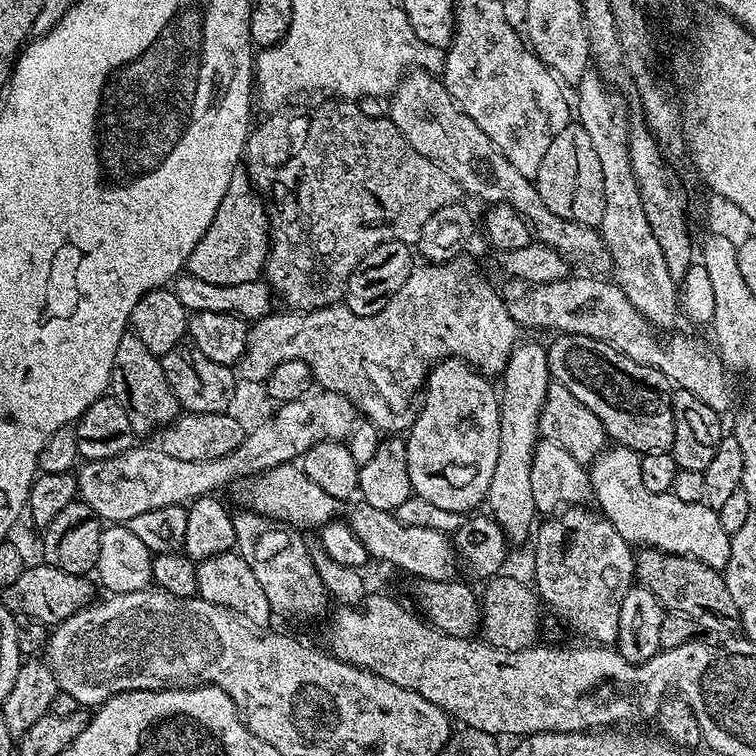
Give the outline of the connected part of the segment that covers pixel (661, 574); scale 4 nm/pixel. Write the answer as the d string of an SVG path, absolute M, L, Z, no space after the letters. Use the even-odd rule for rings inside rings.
M640 548L635 557L636 580L658 598L664 609L686 614L703 627L705 624L708 628L740 628L738 606L734 606L734 598L730 590L726 590L724 577L717 569L689 556L670 554L657 548Z

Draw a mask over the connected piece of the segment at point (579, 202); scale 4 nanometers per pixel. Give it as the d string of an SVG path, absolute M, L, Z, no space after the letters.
M569 122L550 142L546 158L534 177L534 183L542 202L558 218L573 220L579 224L599 226L606 210L606 194L602 180L602 162L598 160L598 150L590 142L590 134L578 122Z

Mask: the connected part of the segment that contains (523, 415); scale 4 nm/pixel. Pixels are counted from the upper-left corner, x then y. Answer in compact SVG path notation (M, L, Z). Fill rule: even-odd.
M517 343L502 373L504 392L502 388L502 395L500 396L500 453L498 454L498 462L494 465L494 478L490 478L490 490L486 501L487 507L492 507L490 509L492 519L499 522L501 530L504 531L504 537L513 545L522 543L527 536L529 539L533 535L534 525L538 520L534 493L530 488L530 468L532 456L535 454L538 437L540 436L542 402L546 398L546 390L550 383L548 354L545 345L543 343L541 345L524 343Z

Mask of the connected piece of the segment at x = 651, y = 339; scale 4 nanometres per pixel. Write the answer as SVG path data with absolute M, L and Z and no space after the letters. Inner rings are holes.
M587 274L569 275L565 280L559 280L553 284L531 285L521 296L516 296L507 305L509 314L516 319L517 325L521 329L545 328L551 334L563 334L566 336L585 336L606 342L614 346L622 354L634 358L642 366L650 366L660 371L676 388L690 390L706 406L710 406L718 413L725 411L724 407L732 400L732 380L724 363L720 360L720 353L716 351L711 343L703 344L700 340L695 340L692 336L672 336L663 344L659 340L657 329L652 323L630 304L630 298L622 294L622 290L611 279L597 278Z

